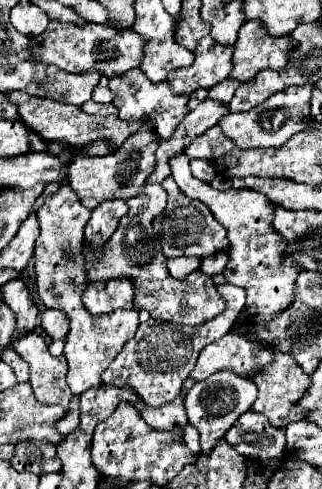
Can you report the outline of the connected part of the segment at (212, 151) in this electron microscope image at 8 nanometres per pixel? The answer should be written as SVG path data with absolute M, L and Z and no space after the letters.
M220 125L212 127L208 133L200 135L194 139L194 143L186 145L184 153L190 159L206 159L206 161L214 161L226 153L230 153L234 149L234 143L222 133Z

